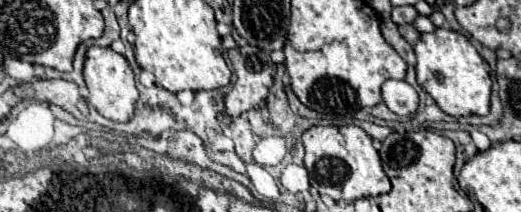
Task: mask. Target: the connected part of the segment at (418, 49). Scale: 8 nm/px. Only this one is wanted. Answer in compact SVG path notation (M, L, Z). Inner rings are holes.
M437 28L435 32L421 34L413 46L413 52L417 56L417 84L435 100L443 112L451 116L483 116L489 112L491 76L485 70L485 62L475 46L461 32Z

